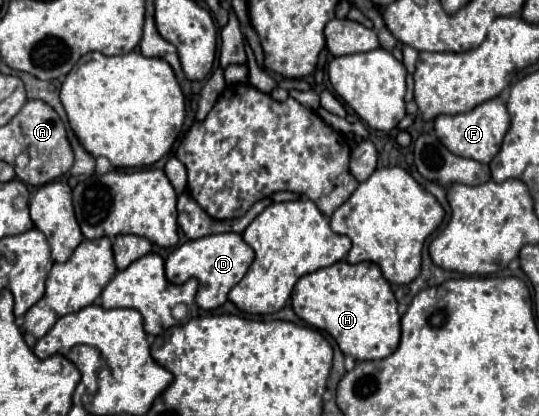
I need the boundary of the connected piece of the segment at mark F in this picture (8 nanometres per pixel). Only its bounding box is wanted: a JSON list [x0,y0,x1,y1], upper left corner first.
[435,97,509,163]

